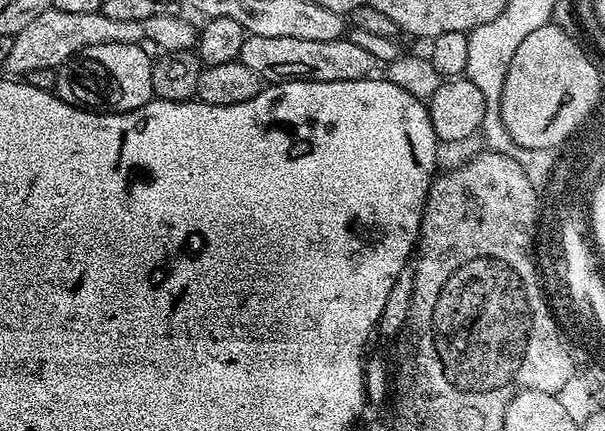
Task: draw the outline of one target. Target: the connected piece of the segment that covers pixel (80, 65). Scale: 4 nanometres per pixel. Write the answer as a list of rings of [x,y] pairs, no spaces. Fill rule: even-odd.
[[[98,43],[78,51],[65,65],[56,70],[57,97],[71,105],[91,107],[96,111],[125,113],[153,100],[152,62],[143,44]]]

